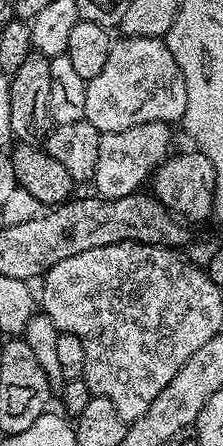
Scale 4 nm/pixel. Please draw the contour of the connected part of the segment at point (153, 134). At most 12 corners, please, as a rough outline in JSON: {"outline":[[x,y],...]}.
{"outline":[[161,121],[100,134],[93,186],[129,197],[168,158]]}

